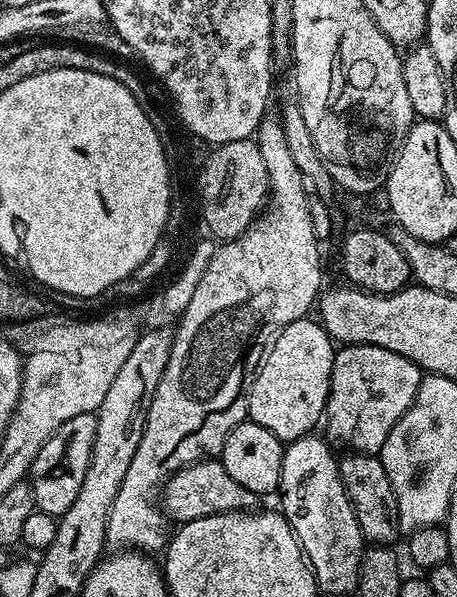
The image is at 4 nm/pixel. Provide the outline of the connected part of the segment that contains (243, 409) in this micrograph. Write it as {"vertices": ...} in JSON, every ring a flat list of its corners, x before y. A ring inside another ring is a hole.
{"vertices":[[279,112,264,114,260,126,256,128,254,140,269,176,270,196,266,208,240,237,225,241,217,248,190,303,178,317,180,326,175,326,172,334,170,359,148,408,138,451,134,451,134,459,130,459,130,467,126,470,126,479,122,479,122,487,118,487,118,495,114,495,114,507,110,507,106,542,113,550,156,555,167,546,170,540,169,522,163,508,159,504,152,505,152,489,159,490,172,474,196,461,219,458,226,435,230,435,230,431,234,431,234,427,238,427,238,423,248,416,250,378,259,369,268,346,287,325,309,316,308,308,317,304,322,292,322,245,315,237,310,219,310,193,303,175,298,171,298,163,294,163,290,156,290,147,286,147,286,131,280,122]]}

